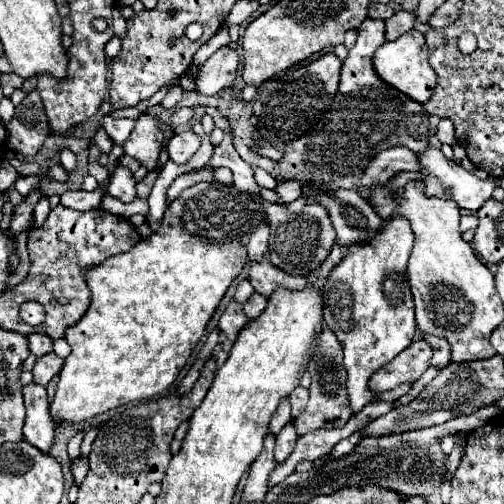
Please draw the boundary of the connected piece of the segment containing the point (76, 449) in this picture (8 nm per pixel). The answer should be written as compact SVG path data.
M80 430L76 436L70 438L70 442L68 442L68 456L70 456L70 460L74 460L74 458L80 456L80 444L82 444L82 438L84 438L84 432L82 432L82 430Z

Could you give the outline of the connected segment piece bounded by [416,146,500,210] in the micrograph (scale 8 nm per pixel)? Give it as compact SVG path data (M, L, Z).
M428 146L422 154L418 154L418 162L422 164L422 172L420 172L420 180L424 184L424 192L426 196L434 196L434 198L442 198L442 200L454 200L458 204L458 208L468 208L468 210L478 210L486 200L492 198L492 192L496 186L500 186L498 178L486 178L480 180L476 178L472 172L466 172L460 164L456 164L454 160L448 160L442 150Z

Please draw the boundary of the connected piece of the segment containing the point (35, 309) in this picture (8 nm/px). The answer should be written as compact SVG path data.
M24 306L20 312L22 312L20 314L22 320L26 324L32 324L32 326L38 326L42 322L42 318L44 318L44 308L42 306Z

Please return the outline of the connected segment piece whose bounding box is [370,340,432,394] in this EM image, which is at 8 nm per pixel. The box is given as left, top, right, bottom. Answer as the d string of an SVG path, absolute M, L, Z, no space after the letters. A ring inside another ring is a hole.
M414 340L402 354L398 354L386 368L374 372L370 378L370 388L374 392L386 392L402 382L416 382L430 366L432 348L424 340Z

